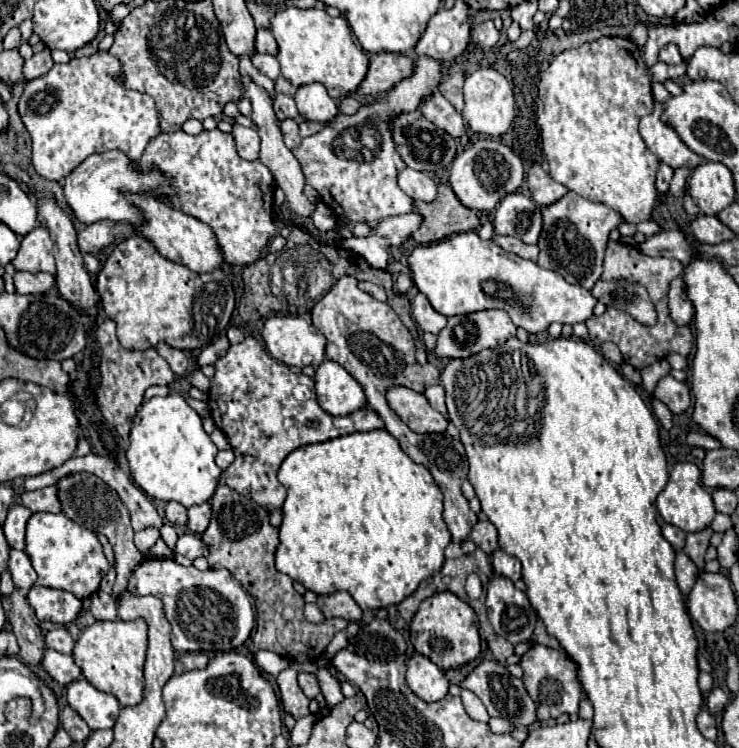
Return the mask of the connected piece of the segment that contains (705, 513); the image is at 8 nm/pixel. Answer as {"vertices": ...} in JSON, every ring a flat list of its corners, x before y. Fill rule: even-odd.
{"vertices":[[677,463,673,467,673,471,669,473,667,487,657,497,657,509,659,509,661,517,667,523,671,523,671,525,675,525,687,533,689,531,701,531,701,529,709,527,715,513,717,513,713,507,711,493,699,485,699,477,701,477,701,473,699,473,695,463]]}

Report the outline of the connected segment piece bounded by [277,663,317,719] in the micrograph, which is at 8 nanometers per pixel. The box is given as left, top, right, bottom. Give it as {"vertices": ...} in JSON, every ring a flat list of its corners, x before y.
{"vertices":[[291,663,291,667,287,667,277,675,277,687,281,693,283,709,295,719,309,715,309,699,303,695,297,683,297,675,301,671,317,671,317,667,313,663]]}

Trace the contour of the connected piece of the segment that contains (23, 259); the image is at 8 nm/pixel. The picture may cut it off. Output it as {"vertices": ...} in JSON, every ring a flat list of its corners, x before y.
{"vertices":[[35,227,27,233,21,241,21,249,13,261,17,271,47,271,55,275,55,261,53,261,53,241,45,227]]}

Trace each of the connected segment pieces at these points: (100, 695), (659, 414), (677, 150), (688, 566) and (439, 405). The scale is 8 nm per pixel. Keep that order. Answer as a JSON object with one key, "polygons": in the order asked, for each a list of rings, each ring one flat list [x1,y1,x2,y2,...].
{"polygons":[[[85,677,67,685,67,703,93,731,113,727,121,709,113,695,95,689]],[[651,399,651,407,653,407,653,413,655,413,655,417,661,421,661,425,665,427,665,429,671,429,671,411,659,401,659,399]],[[655,103,653,113,641,119,639,133,647,143,647,147,657,155,661,163,667,163,673,169,679,169,679,167,695,169,697,165,701,165,703,159,681,141,681,137,671,125,663,123,661,113,663,113,663,105]],[[679,551,677,559,675,559,675,575,677,575,677,585,679,585,681,593,683,593,683,597,687,597,691,587,695,585,699,569,695,567,695,563,683,551]],[[431,385,425,389,425,397,431,403,433,409,437,409,443,417,447,417,447,407,445,407,445,391,441,385]]]}

